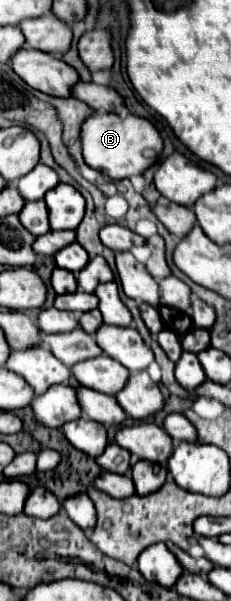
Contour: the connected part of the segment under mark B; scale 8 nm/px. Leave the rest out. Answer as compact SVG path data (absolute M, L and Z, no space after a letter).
M93 112L83 124L81 124L81 146L83 146L83 158L85 162L113 178L113 180L123 180L129 178L133 174L143 174L153 160L143 156L145 148L153 148L153 150L161 150L161 136L157 132L157 128L139 116L127 114L127 116L119 116L113 112Z

